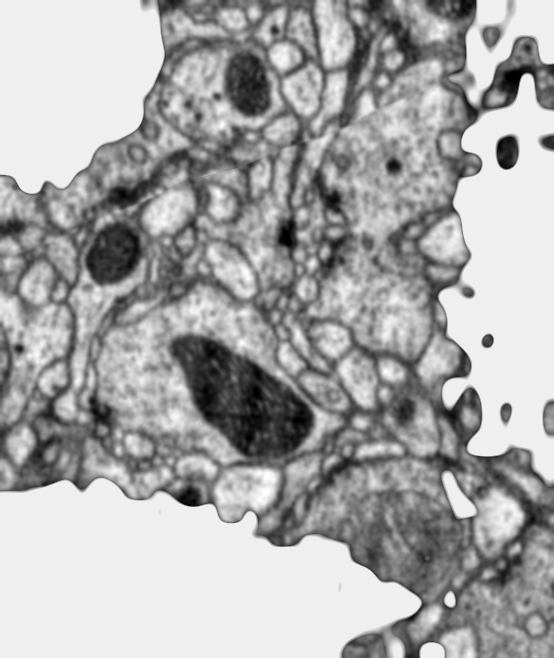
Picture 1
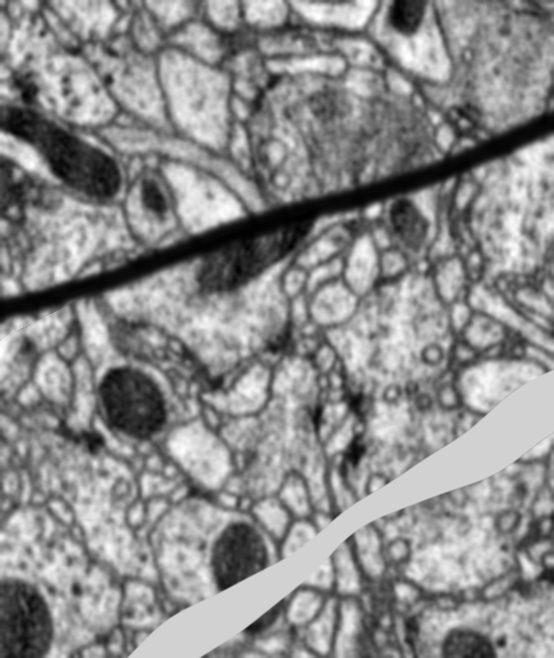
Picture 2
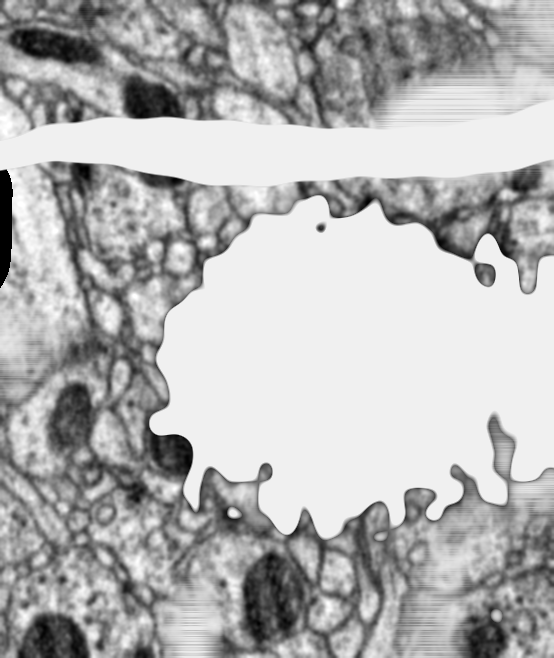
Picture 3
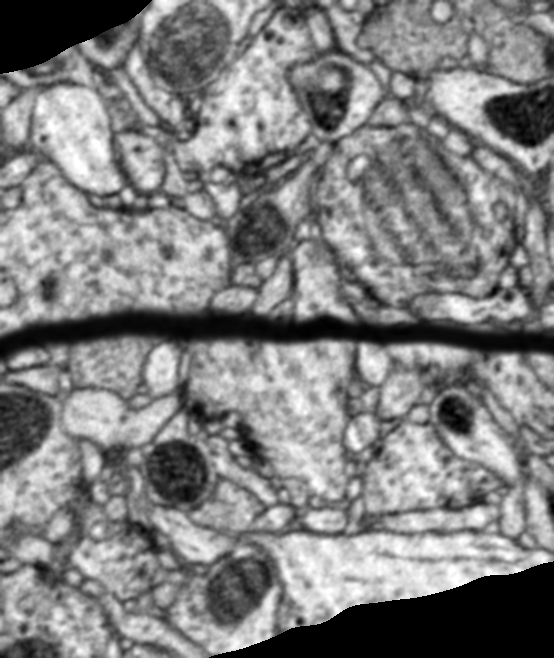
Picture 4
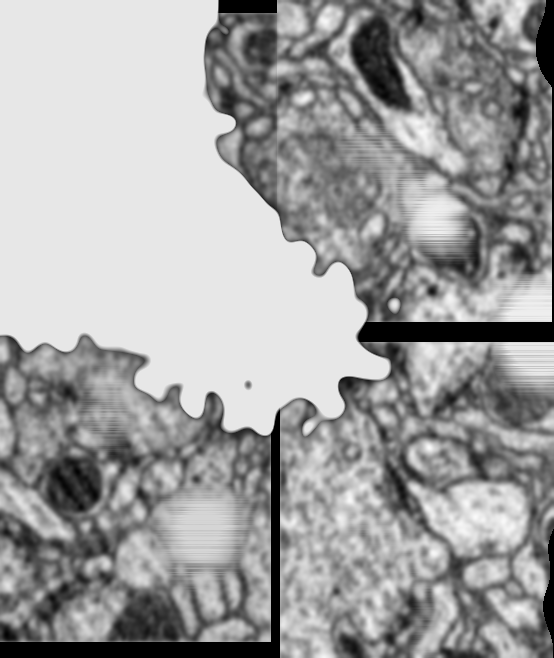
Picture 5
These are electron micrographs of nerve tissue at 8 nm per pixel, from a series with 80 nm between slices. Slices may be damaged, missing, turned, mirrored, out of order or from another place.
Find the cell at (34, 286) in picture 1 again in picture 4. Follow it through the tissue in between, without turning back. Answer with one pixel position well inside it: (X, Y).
(195, 543)

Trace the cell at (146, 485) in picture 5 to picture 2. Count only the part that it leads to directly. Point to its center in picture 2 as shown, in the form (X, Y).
(246, 398)

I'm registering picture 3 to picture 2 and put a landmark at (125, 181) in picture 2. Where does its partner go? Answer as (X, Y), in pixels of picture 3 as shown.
(184, 111)

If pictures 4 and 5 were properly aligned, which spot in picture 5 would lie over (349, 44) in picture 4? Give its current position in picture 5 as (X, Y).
(483, 205)

